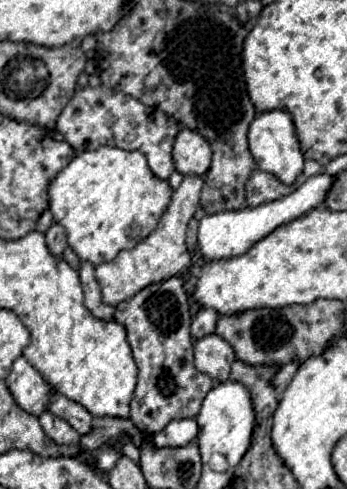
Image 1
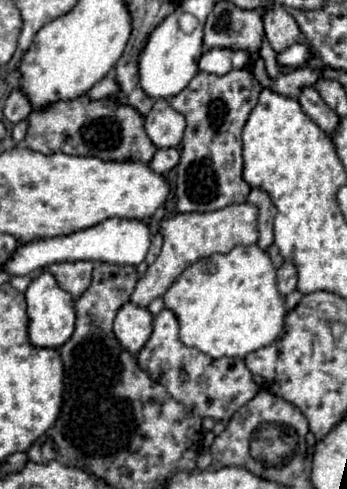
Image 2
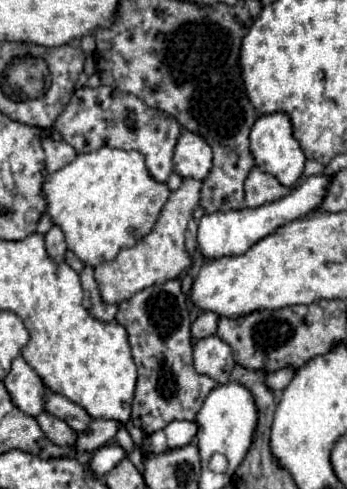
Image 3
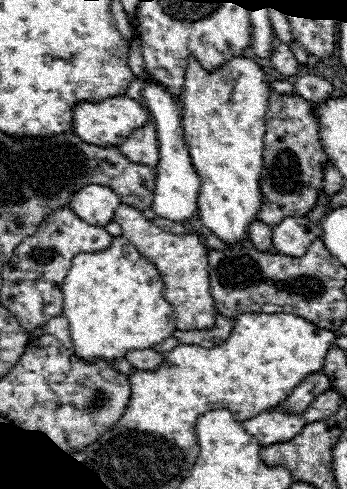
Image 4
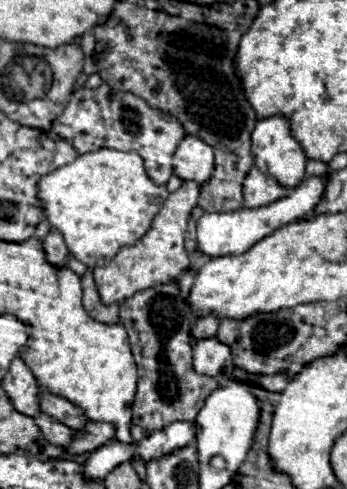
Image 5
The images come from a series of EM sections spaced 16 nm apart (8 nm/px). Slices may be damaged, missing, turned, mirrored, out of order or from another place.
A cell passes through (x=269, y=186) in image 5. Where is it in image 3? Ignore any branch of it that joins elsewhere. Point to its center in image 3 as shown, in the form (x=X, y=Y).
(x=261, y=187)

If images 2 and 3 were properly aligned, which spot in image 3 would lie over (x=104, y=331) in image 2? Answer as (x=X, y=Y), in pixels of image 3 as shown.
(x=218, y=143)

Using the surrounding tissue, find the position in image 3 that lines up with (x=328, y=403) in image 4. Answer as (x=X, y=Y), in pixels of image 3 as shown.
(x=60, y=434)

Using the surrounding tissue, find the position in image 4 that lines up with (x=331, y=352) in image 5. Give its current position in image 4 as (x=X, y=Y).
(x=318, y=120)

